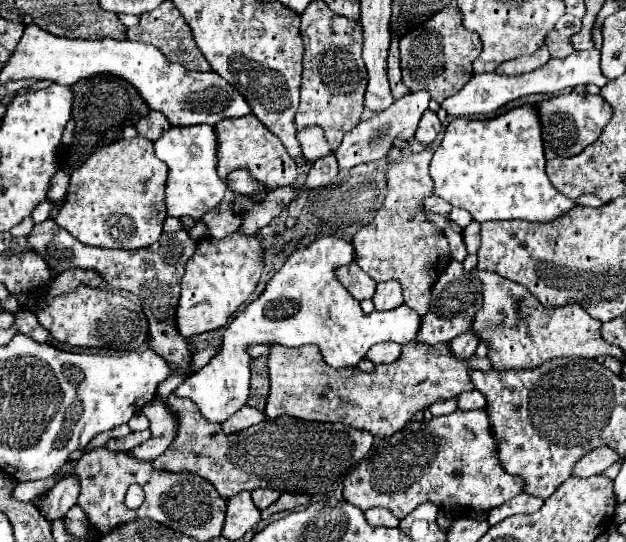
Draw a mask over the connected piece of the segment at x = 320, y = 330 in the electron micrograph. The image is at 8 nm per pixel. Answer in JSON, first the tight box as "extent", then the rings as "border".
{"extent":[176,236,420,424],"border":[[[324,236],[310,246],[292,252],[292,256],[284,262],[284,266],[268,280],[264,292],[248,304],[226,328],[226,336],[222,342],[222,348],[218,354],[200,370],[190,374],[180,388],[176,388],[176,396],[190,398],[200,414],[208,418],[212,424],[222,424],[228,420],[236,410],[240,410],[246,400],[248,400],[248,390],[250,390],[250,354],[248,348],[254,344],[282,344],[288,348],[300,348],[306,344],[316,344],[326,360],[328,366],[332,368],[346,368],[346,366],[358,366],[358,362],[364,358],[364,354],[370,350],[370,346],[378,342],[398,342],[398,344],[408,344],[414,340],[418,326],[420,326],[420,316],[410,308],[410,306],[398,306],[394,310],[377,311],[364,314],[360,304],[348,294],[348,290],[338,282],[336,270],[338,266],[350,264],[352,258],[356,258],[354,246],[346,240]]]}

